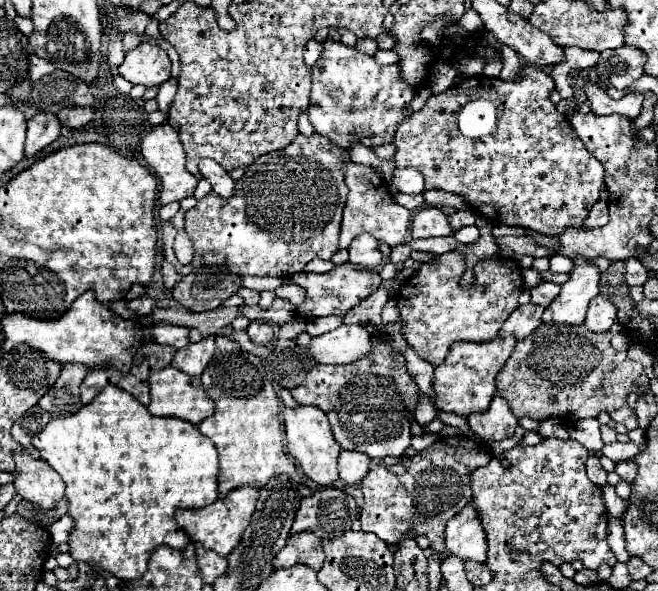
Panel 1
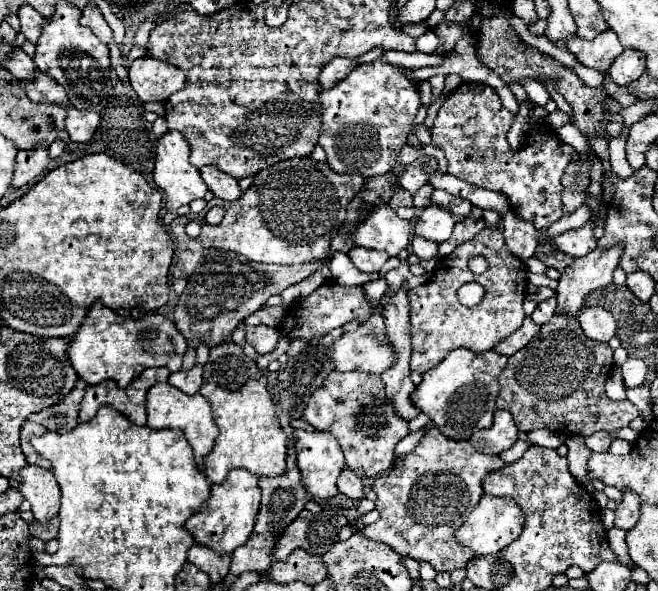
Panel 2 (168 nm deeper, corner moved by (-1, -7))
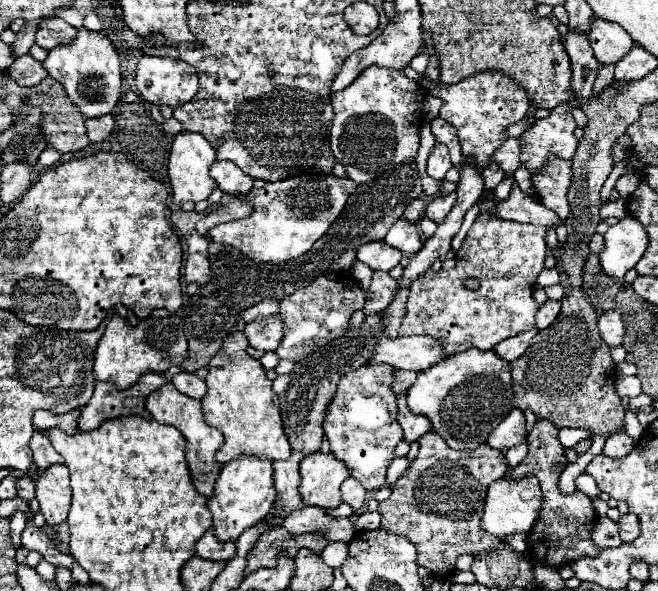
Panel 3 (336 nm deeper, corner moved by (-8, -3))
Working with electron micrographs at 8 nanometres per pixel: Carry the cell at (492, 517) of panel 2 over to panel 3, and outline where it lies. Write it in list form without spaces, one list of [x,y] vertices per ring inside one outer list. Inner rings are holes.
[[[527,477],[521,481],[499,479],[489,487],[483,517],[481,517],[481,529],[501,539],[507,539],[509,535],[515,533],[529,533],[531,525],[539,515],[539,509],[541,509],[541,489],[535,477]]]

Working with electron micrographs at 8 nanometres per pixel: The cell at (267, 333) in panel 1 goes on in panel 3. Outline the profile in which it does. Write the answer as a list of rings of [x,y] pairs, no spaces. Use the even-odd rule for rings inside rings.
[[[277,315],[259,317],[247,323],[243,333],[249,339],[251,347],[261,349],[261,351],[275,351],[283,337],[283,321]]]

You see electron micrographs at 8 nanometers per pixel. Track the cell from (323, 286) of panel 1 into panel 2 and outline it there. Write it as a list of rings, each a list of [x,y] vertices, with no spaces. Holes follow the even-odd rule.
[[[330,281],[330,283],[322,285],[322,287],[318,287],[312,295],[300,299],[298,303],[294,303],[294,305],[288,309],[282,325],[278,327],[278,333],[280,333],[280,337],[282,338],[279,339],[277,347],[272,353],[260,355],[258,367],[264,369],[264,367],[268,367],[272,361],[278,360],[282,354],[286,353],[290,341],[294,341],[294,339],[302,339],[302,341],[306,341],[308,345],[318,345],[320,339],[322,339],[326,333],[330,333],[332,329],[342,327],[344,323],[348,323],[348,321],[352,321],[352,319],[358,319],[360,323],[364,323],[368,315],[370,315],[370,305],[368,305],[368,301],[366,301],[366,297],[364,297],[364,293],[362,293],[362,287],[344,287],[344,285],[338,285],[338,283]]]

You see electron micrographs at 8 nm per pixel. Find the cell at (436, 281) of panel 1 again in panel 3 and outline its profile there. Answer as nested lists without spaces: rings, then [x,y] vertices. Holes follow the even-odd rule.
[[[479,213],[457,251],[457,265],[449,271],[427,271],[411,285],[407,313],[399,327],[399,335],[435,337],[445,355],[455,355],[467,347],[483,351],[493,349],[499,341],[535,327],[539,305],[531,295],[537,275],[545,267],[545,231],[547,229],[537,225]],[[469,277],[479,281],[479,289],[471,291],[465,287]]]

